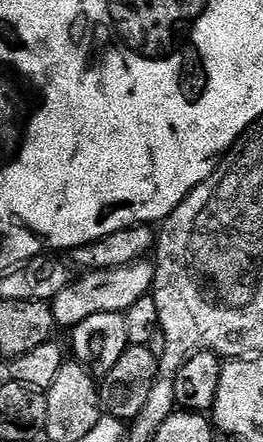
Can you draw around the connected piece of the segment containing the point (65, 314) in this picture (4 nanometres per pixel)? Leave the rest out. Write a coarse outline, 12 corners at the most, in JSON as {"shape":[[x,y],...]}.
{"shape":[[155,264],[93,270],[50,303],[56,327],[123,314],[152,293]]}

